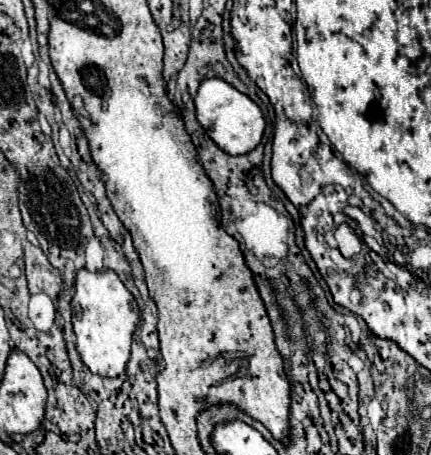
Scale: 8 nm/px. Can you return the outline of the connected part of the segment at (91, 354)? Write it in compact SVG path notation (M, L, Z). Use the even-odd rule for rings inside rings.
M81 268L75 278L75 296L71 300L73 308L73 332L75 346L83 364L99 376L117 376L125 370L129 360L129 350L133 342L133 332L139 324L139 306L133 294L123 286L113 270L89 272Z

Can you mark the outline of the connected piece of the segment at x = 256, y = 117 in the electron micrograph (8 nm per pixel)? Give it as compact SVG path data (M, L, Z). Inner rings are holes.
M209 78L199 86L199 92L195 96L195 110L197 110L197 120L203 126L203 130L209 134L209 138L223 152L231 156L249 154L263 136L265 118L261 108L251 98L247 98L245 94L241 94L221 78Z

